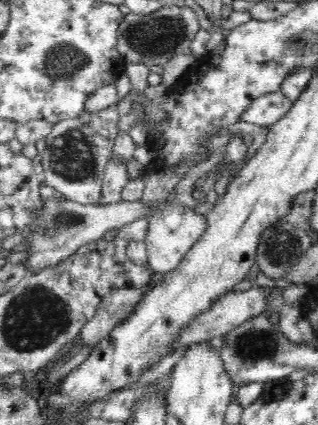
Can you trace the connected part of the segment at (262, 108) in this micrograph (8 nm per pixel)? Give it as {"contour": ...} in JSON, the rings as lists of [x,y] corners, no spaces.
{"contour":[[[281,90],[266,94],[254,100],[241,120],[251,125],[270,128],[291,110],[293,104],[294,101],[287,99]]]}

